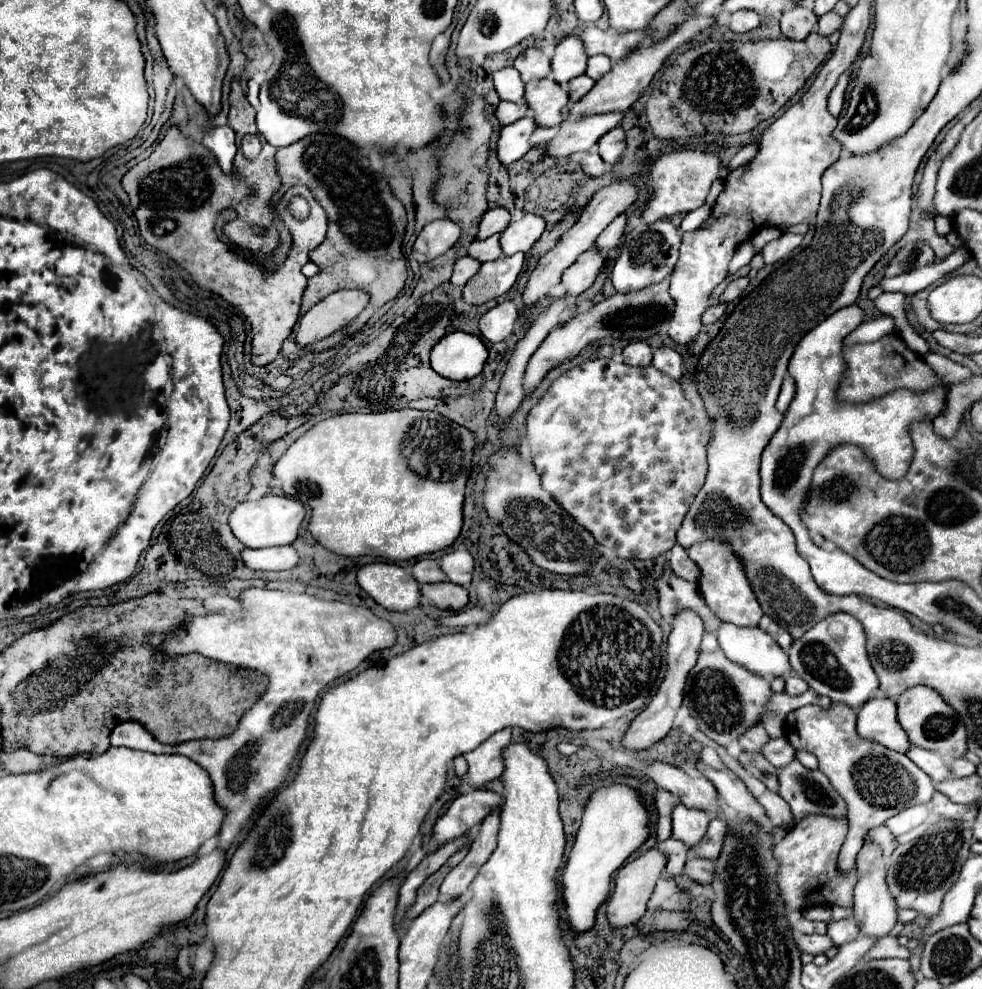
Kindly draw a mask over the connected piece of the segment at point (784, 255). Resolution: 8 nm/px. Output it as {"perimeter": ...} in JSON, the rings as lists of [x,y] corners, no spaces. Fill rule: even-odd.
{"perimeter":[[[783,234],[781,238],[769,242],[761,252],[765,264],[775,265],[779,261],[788,259],[793,250],[802,242],[801,234]]]}

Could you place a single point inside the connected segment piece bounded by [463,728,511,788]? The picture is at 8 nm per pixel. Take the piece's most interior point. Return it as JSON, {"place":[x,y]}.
{"place":[485,763]}

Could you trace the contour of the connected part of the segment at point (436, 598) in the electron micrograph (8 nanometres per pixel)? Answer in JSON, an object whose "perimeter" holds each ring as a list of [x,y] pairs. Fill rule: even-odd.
{"perimeter":[[[451,582],[423,584],[421,594],[429,598],[437,608],[443,608],[443,610],[461,610],[469,602],[467,588]]]}

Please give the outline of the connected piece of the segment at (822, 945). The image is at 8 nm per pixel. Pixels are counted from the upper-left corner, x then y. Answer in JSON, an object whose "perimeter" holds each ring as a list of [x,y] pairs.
{"perimeter":[[[811,934],[811,936],[799,936],[797,938],[797,946],[801,948],[801,952],[807,952],[807,954],[823,954],[827,952],[829,948],[835,946],[835,942],[829,938],[829,936],[819,936],[819,934]]]}

